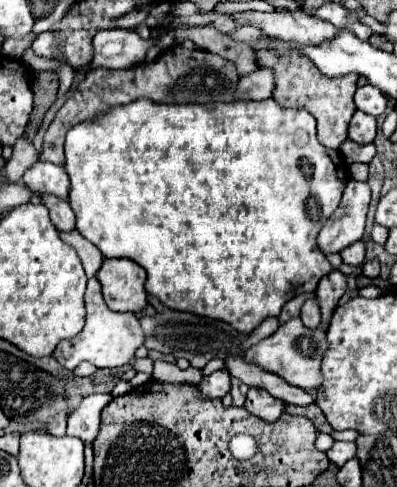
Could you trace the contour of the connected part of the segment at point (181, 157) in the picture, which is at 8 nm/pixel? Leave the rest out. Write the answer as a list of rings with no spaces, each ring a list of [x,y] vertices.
[[[139,98],[129,104],[111,108],[93,120],[85,120],[73,126],[65,137],[64,154],[64,167],[71,178],[69,204],[77,214],[77,230],[89,242],[93,242],[105,258],[131,258],[141,268],[145,268],[147,292],[159,298],[167,308],[223,320],[239,332],[253,332],[265,318],[279,316],[285,302],[289,302],[293,296],[315,292],[319,280],[331,272],[331,264],[325,254],[319,252],[315,238],[341,202],[341,194],[347,182],[345,162],[339,154],[333,156],[329,148],[319,144],[315,136],[315,118],[301,108],[287,110],[275,104],[271,98],[263,102],[237,100],[229,104],[215,104],[213,108],[203,104],[163,104]]]

